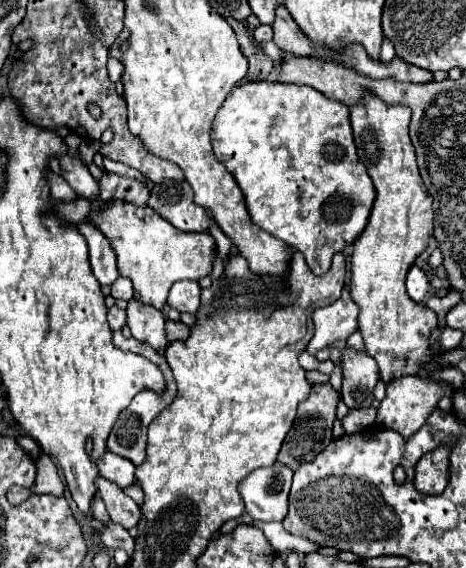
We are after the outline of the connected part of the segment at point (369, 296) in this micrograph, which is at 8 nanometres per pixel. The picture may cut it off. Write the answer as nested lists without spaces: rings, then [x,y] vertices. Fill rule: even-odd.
[[[369,92],[363,94],[363,98],[357,104],[353,104],[349,110],[351,110],[351,124],[353,124],[353,136],[355,136],[359,158],[367,166],[369,176],[377,190],[377,198],[373,204],[369,224],[365,232],[357,238],[357,242],[353,244],[351,298],[361,310],[359,332],[365,340],[367,354],[375,358],[375,362],[379,364],[381,380],[391,382],[407,374],[417,374],[421,368],[421,362],[427,362],[427,358],[439,356],[431,354],[429,350],[429,336],[437,328],[435,312],[423,304],[413,302],[405,290],[405,276],[409,268],[427,250],[427,240],[433,236],[433,208],[431,208],[433,198],[421,180],[417,160],[415,160],[415,150],[409,140],[411,110],[403,104],[387,104]]]

